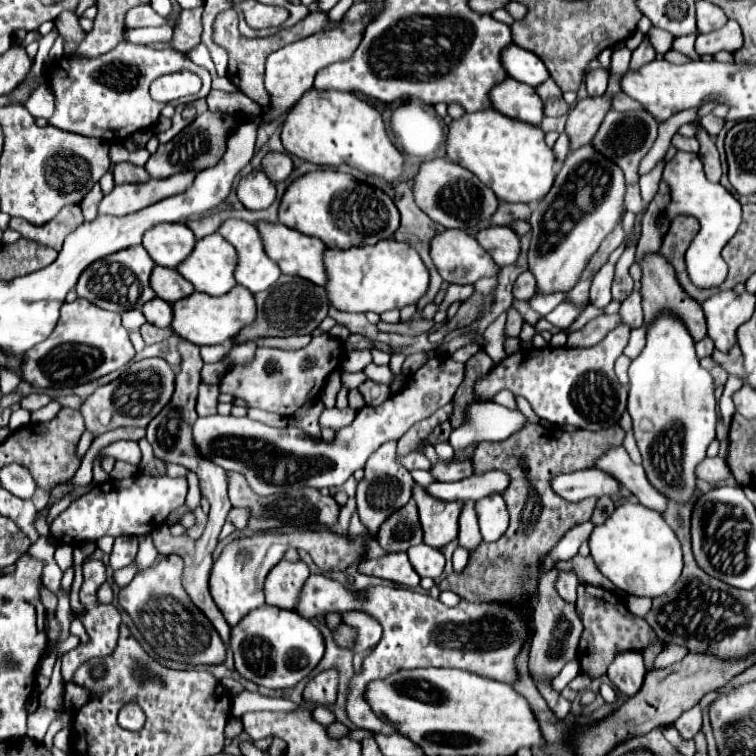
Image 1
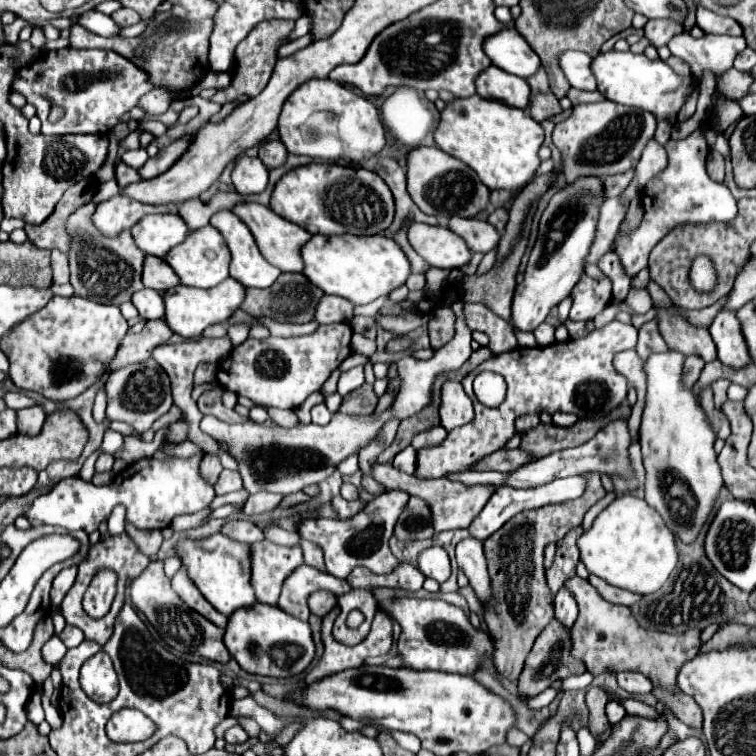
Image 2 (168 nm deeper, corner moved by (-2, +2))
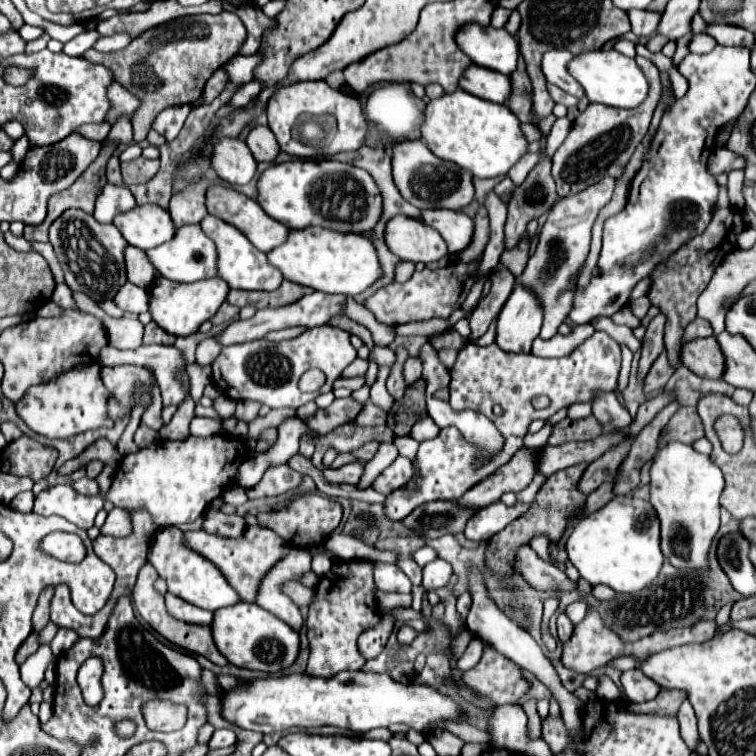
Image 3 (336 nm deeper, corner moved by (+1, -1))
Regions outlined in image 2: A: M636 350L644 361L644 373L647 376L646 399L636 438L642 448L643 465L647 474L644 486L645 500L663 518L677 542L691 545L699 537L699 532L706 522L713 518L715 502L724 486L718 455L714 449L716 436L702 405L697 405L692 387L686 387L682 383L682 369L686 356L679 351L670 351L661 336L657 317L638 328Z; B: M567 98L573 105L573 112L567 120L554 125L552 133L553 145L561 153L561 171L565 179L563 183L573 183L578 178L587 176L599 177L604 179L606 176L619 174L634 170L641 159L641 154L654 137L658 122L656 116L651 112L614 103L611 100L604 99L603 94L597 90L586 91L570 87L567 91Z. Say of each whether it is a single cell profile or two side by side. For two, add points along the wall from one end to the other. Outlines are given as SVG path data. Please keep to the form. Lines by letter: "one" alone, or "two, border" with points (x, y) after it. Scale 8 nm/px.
A: two, border (669, 351), (664, 350), (652, 353), (644, 361)
B: two, border (604, 99), (578, 103), (573, 107)

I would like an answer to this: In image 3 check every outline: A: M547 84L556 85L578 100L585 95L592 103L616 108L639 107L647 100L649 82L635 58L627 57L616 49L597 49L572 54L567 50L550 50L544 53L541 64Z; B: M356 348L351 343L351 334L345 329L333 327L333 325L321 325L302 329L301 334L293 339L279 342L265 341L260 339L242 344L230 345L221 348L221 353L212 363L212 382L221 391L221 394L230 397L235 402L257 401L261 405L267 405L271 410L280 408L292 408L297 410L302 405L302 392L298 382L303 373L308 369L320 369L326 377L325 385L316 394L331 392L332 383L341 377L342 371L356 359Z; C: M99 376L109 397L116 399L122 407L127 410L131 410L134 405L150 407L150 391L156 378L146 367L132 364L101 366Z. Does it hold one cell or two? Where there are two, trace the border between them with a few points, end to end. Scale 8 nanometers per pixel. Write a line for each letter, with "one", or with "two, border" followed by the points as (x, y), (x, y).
A: two, border (575, 56), (569, 61), (567, 70), (583, 88), (585, 94)
B: one
C: one

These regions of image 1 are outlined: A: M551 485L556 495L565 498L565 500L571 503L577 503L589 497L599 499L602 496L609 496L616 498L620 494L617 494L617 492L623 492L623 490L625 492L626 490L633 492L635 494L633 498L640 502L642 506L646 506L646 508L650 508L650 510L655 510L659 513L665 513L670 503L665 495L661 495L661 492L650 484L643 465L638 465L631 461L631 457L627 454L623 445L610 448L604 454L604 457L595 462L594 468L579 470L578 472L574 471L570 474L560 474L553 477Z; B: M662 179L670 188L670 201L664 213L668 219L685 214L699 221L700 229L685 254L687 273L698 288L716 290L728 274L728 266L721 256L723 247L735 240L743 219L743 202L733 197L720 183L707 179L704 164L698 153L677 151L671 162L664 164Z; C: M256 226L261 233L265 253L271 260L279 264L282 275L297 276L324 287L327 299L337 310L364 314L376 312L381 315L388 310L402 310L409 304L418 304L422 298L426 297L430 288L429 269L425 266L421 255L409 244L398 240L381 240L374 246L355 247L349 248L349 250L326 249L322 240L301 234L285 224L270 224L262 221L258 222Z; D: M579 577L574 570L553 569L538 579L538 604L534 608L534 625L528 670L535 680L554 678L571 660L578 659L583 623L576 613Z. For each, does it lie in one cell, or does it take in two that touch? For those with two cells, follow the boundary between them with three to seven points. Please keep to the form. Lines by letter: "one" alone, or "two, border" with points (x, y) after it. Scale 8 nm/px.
A: two, border (594, 467), (610, 473), (623, 489)
B: one
C: two, border (326, 249), (323, 256), (323, 265), (326, 273), (324, 286)
D: two, border (558, 570), (553, 582), (554, 589), (566, 601), (574, 604)

